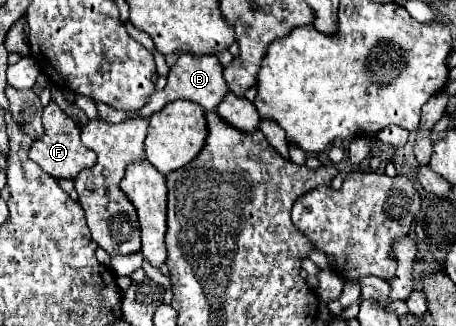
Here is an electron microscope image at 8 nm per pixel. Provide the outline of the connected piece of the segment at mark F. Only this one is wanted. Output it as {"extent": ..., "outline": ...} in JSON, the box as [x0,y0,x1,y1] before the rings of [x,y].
{"extent":[30,102,96,180],"outline":[[[50,102],[44,112],[42,112],[42,124],[44,124],[44,136],[34,140],[30,146],[30,160],[34,160],[46,174],[54,176],[54,178],[66,178],[66,180],[74,180],[84,168],[94,166],[96,162],[96,154],[92,150],[88,150],[86,146],[82,146],[80,142],[80,126],[66,116],[54,102]]]}

